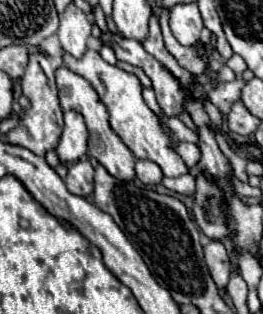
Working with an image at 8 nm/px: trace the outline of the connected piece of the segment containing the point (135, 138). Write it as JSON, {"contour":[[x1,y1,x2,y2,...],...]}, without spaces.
{"contour":[[98,51,84,53,84,57,80,61,72,59,70,55,64,55,64,61,66,61,66,67,70,71,74,71,74,73,82,75,84,79,88,79,90,85,96,89,96,93,100,95,100,101,108,107,108,113,112,117,112,129,126,143,126,147,134,153,136,159,150,159,150,161,158,163,158,167,162,169,162,173,166,177,180,177,180,175,188,173,188,169,184,167,184,161,180,159,180,155,172,147,172,137,160,125,160,119,144,103,142,85,140,85,136,75,126,73,126,71,114,67,114,65,108,65,98,55]]}

